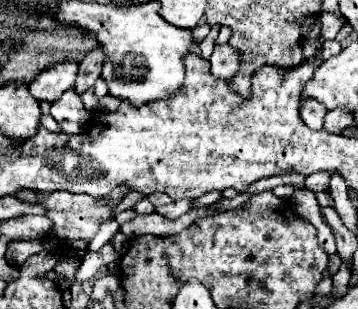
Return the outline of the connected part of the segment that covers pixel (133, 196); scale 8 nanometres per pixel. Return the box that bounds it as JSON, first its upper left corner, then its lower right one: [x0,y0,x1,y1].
[115,190,145,215]

